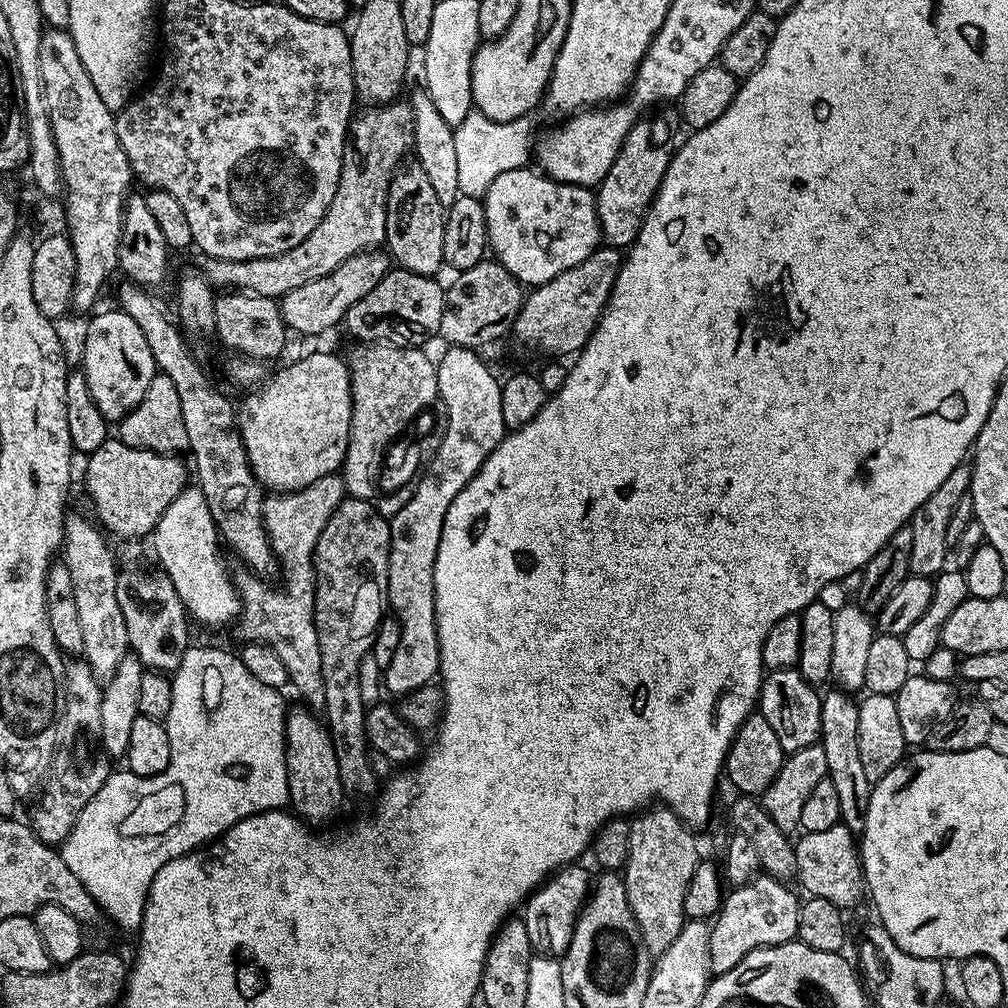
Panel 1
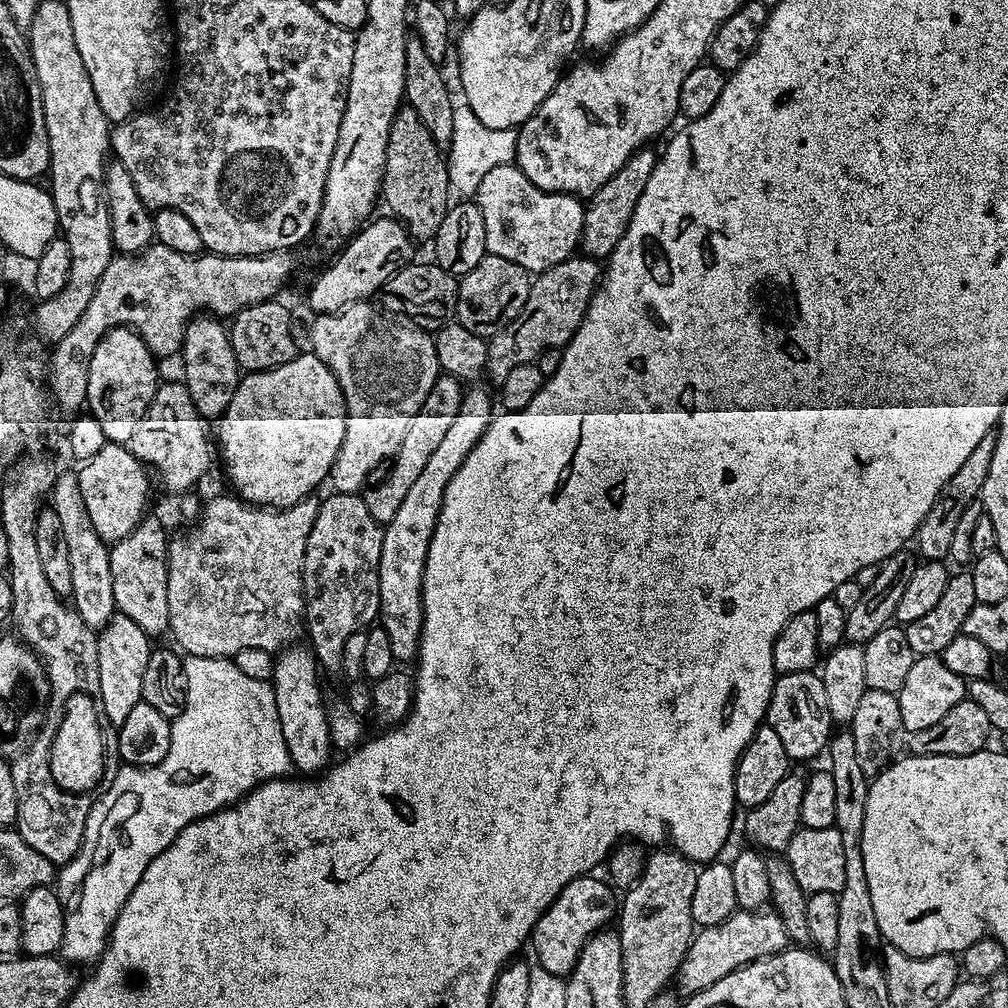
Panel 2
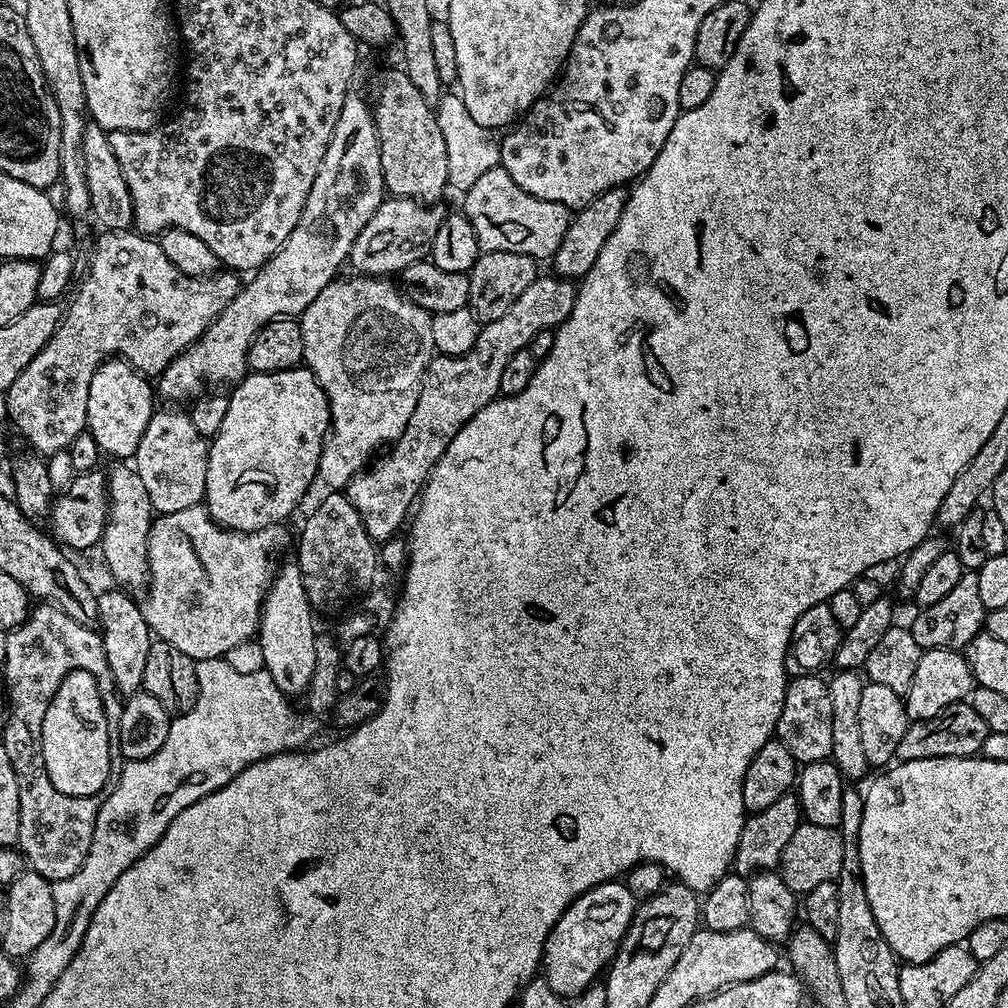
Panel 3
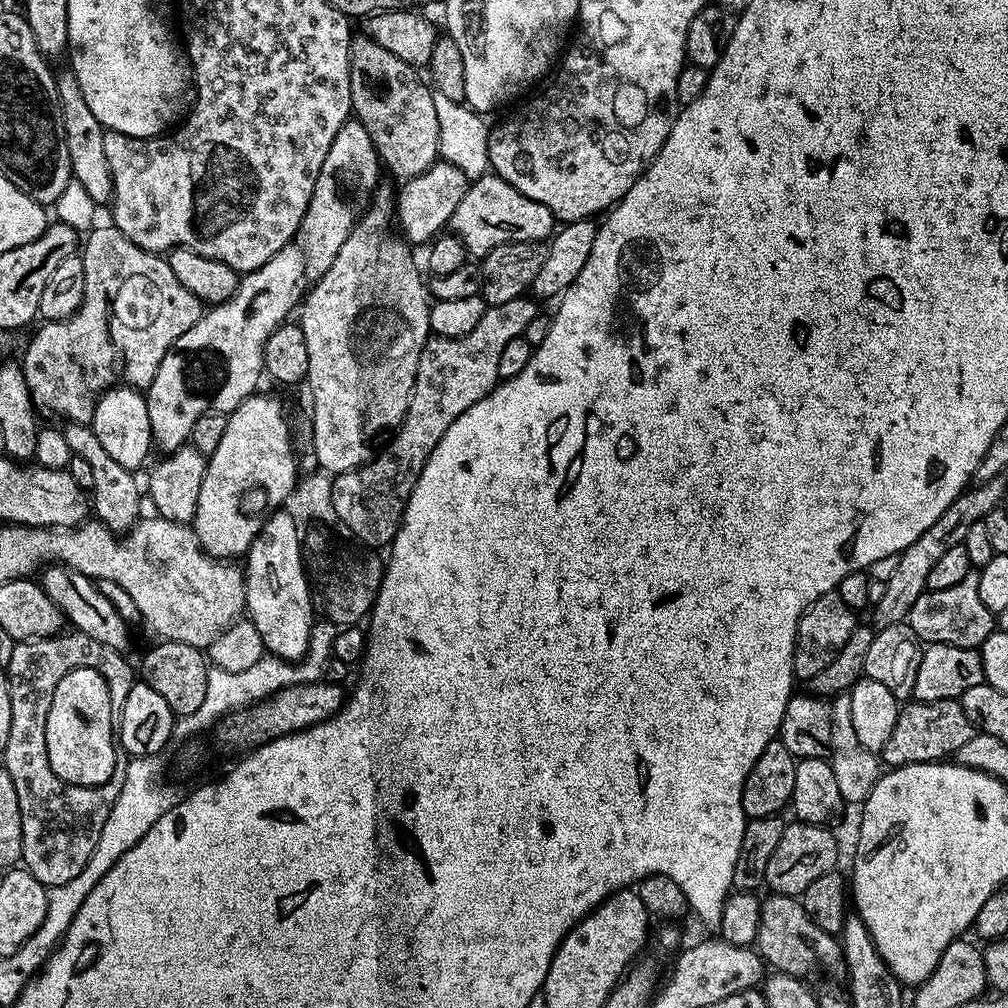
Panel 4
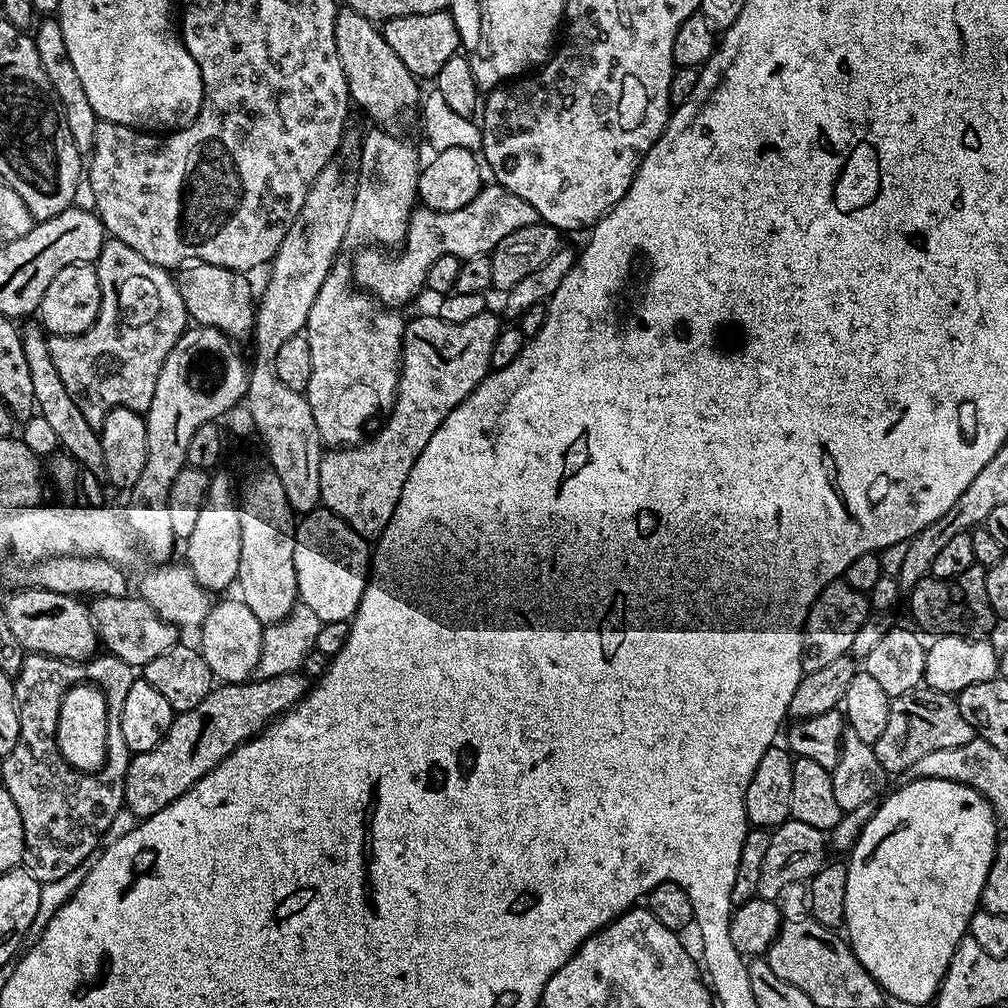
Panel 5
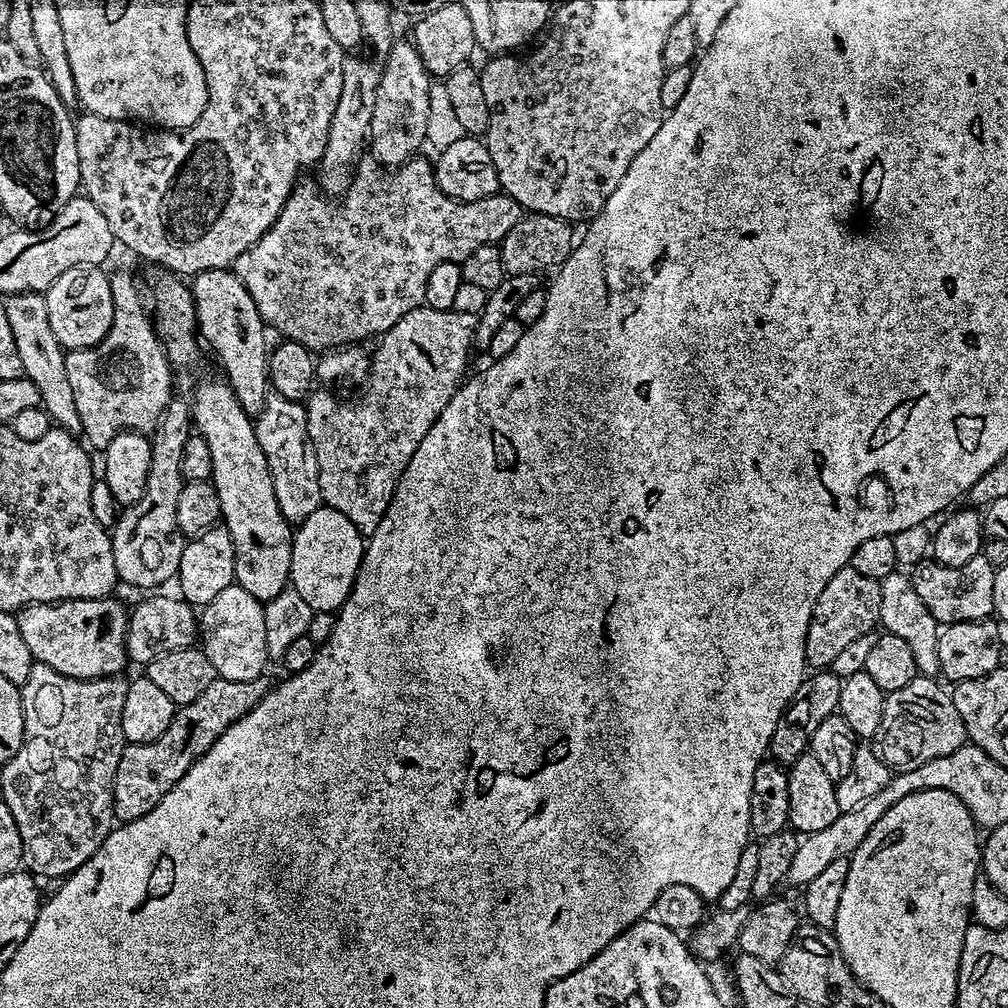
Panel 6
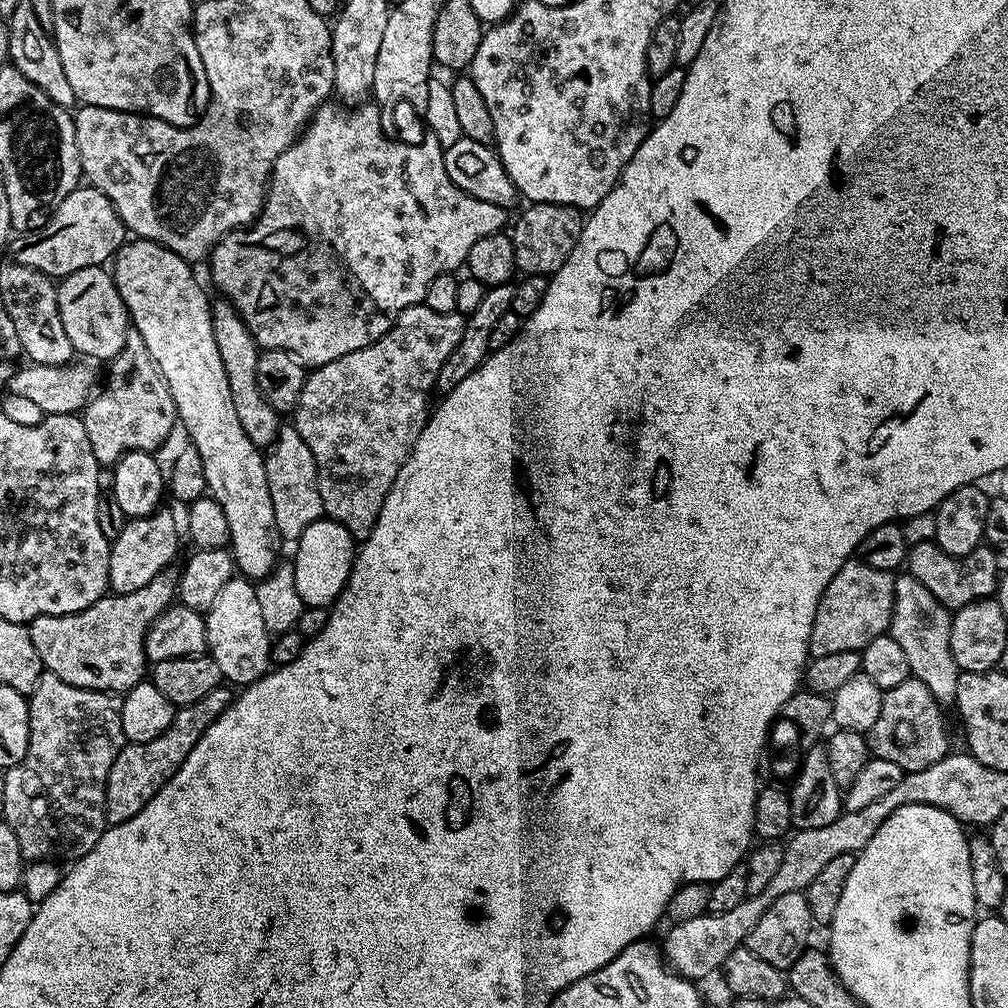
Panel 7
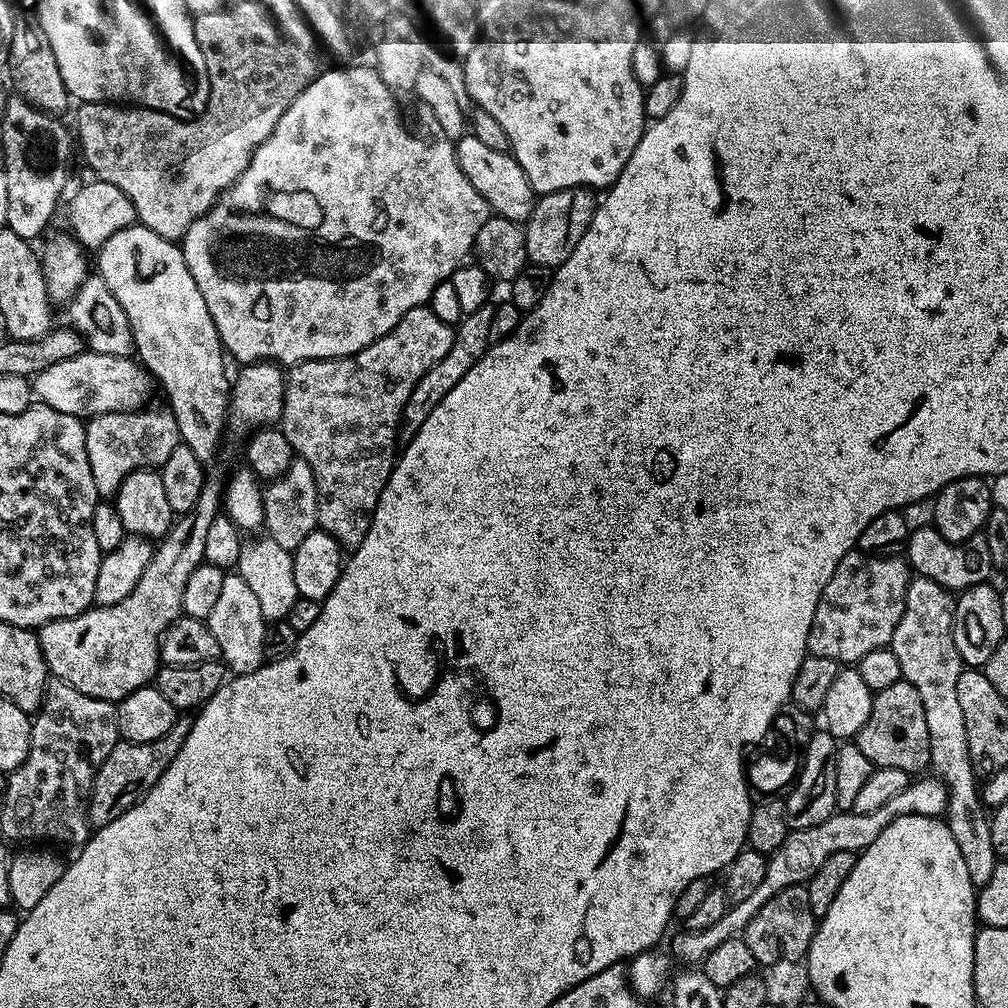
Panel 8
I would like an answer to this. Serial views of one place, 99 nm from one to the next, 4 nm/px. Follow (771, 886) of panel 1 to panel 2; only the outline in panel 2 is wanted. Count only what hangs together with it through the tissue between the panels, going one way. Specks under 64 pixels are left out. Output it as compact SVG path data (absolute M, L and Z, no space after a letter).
M738 910L730 918L726 918L726 922L722 922L718 926L699 929L693 935L692 941L688 944L686 954L680 963L680 969L677 970L674 977L674 984L677 984L684 991L683 995L685 997L693 996L696 992L701 992L710 986L714 986L714 982L722 982L722 978L726 978L726 974L738 970L750 962L760 960L763 956L773 956L784 951L785 948L789 947L789 944L786 926L782 924L782 918L775 911L757 910L745 912Z

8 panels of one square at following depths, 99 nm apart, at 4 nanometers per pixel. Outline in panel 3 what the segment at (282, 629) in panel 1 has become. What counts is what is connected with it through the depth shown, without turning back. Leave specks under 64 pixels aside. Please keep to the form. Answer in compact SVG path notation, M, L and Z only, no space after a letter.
M203 503L190 506L186 510L174 510L174 514L160 514L153 519L152 533L148 539L148 570L150 573L150 587L147 589L148 597L142 600L144 617L148 627L152 629L153 637L157 640L170 642L170 646L178 646L182 654L186 654L194 661L219 660L238 642L246 642L257 635L260 627L260 612L264 608L264 596L272 584L272 577L276 575L278 561L281 559L280 551L288 544L288 532L283 523L271 524L257 532L232 532L229 528L222 528L212 520L207 507Z

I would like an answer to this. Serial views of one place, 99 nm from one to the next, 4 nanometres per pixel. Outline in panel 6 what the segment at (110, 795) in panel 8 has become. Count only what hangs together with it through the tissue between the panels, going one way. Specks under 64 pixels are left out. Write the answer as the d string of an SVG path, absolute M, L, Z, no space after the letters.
M267 675L250 682L234 682L217 678L214 682L210 682L210 686L206 686L203 694L198 694L198 698L194 698L194 702L177 707L170 726L166 726L165 732L158 738L154 738L154 742L125 743L112 783L113 817L120 822L138 822L144 814L150 814L150 810L154 810L162 797L179 782L182 774L186 774L186 770L190 770L196 760L202 758L202 754L212 751L212 747L219 741L220 735L234 722L243 720L244 715L268 693L270 687L268 679Z

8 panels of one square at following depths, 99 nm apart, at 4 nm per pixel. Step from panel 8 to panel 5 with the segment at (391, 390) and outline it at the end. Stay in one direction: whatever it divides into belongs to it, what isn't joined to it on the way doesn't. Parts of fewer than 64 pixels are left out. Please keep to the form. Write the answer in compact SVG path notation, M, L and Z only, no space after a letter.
M485 310L478 318L470 318L470 322L446 322L439 314L432 316L416 316L409 319L404 326L404 350L400 354L400 381L396 383L396 400L387 413L388 421L377 436L369 435L359 444L332 448L325 451L320 458L320 504L338 518L349 524L360 536L379 538L390 522L390 514L394 514L394 506L398 506L398 498L402 494L402 486L406 486L406 478L418 462L418 454L426 450L426 442L442 426L442 422L488 377L492 368L490 350L494 350L494 342L498 338L502 321Z

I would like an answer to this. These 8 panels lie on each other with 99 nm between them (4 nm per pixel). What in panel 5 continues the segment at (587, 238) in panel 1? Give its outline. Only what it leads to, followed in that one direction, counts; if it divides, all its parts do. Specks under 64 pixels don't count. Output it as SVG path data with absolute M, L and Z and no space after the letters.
M497 187L495 189L496 196L487 196L487 194L481 194L479 196L474 197L472 201L466 206L462 206L462 210L450 210L449 212L435 212L434 210L430 210L429 208L420 206L415 209L412 213L412 217L410 218L410 222L408 223L408 238L406 243L399 249L400 256L392 256L396 254L389 254L387 251L381 250L376 246L369 246L367 248L359 249L355 253L356 256L354 258L351 257L350 263L352 265L352 279L354 281L355 287L357 289L363 290L368 293L370 296L375 296L377 300L382 304L388 305L390 308L399 309L401 307L400 304L404 304L407 302L411 296L416 296L422 289L425 287L424 279L426 278L426 274L430 270L430 266L434 266L435 260L438 258L442 258L443 256L456 256L460 261L465 260L466 258L470 258L471 256L486 256L491 254L494 249L498 246L498 242L502 242L502 238L506 238L506 234L514 234L514 230L522 230L522 226L530 226L531 224L537 223L538 217L536 211L534 210L534 206L530 206L530 202L525 202L524 199L518 198L518 194L510 194L510 190L506 190L502 187Z

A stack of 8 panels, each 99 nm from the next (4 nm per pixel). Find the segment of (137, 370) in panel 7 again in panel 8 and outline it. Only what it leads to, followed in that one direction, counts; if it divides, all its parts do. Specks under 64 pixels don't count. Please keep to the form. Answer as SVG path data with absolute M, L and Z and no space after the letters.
M145 406L135 412L107 412L85 423L86 454L94 474L97 497L112 498L131 472L139 468L159 469L170 458L174 446L182 443L178 422L167 407Z

